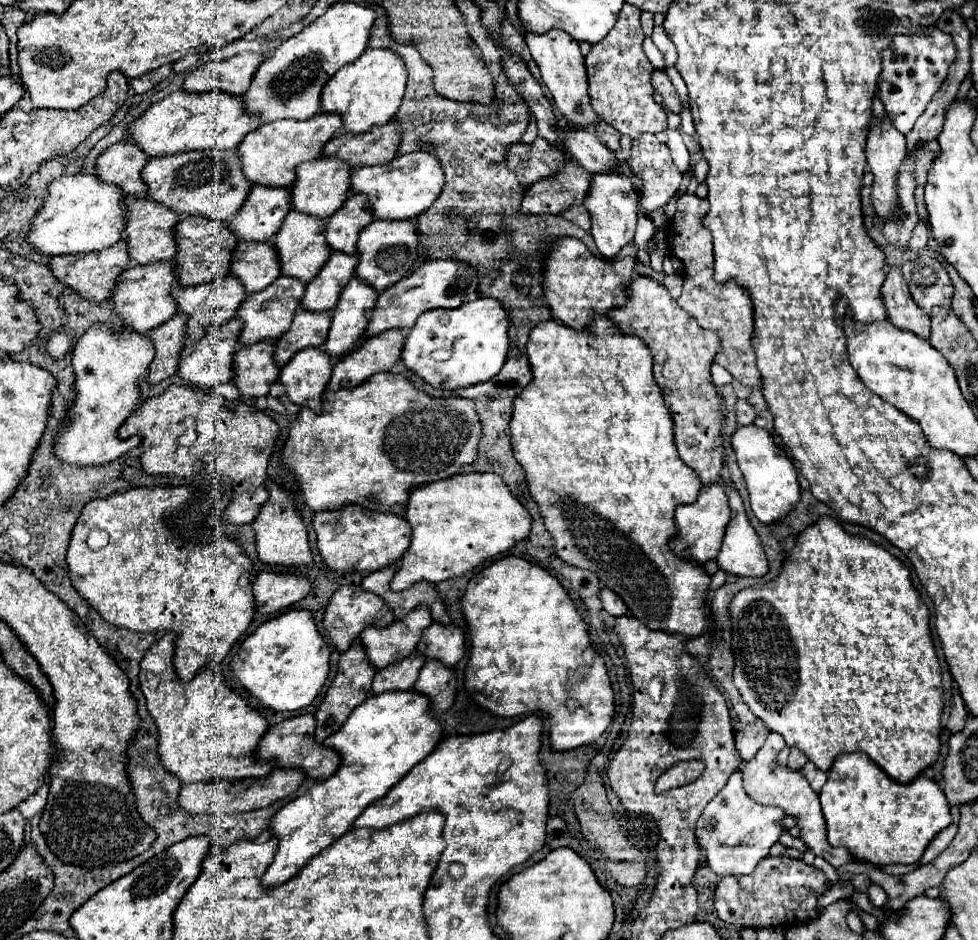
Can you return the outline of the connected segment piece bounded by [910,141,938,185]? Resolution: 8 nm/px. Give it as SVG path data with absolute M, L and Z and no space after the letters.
M924 141L910 153L910 157L914 159L914 179L916 179L916 185L924 185L928 169L932 165L932 157L936 157L936 149L938 149L936 141Z

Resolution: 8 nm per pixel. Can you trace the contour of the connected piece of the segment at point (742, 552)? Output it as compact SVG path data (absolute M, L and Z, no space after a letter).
M720 477L720 485L724 487L726 495L728 495L728 501L730 501L730 509L732 509L732 517L730 517L730 523L726 527L726 535L724 535L724 541L722 541L722 549L716 557L716 563L722 571L726 573L732 573L732 575L752 575L752 577L760 577L768 571L768 563L766 563L766 553L764 553L764 547L758 539L758 533L754 531L754 527L750 525L748 517L746 517L746 511L744 511L744 505L742 505L742 499L734 487L734 483L726 477Z

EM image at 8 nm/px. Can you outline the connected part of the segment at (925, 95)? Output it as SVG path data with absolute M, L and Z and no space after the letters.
M930 27L914 35L894 37L892 45L884 51L878 91L888 117L892 117L892 123L900 133L906 135L920 117L920 113L924 113L928 101L932 101L934 93L940 89L948 73L948 65L954 61L954 57L956 49L950 35L942 33L938 27Z

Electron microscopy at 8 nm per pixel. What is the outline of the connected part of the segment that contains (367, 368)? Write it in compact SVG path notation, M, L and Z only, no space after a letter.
M392 329L382 335L368 337L354 351L344 355L332 369L328 389L352 389L364 383L374 373L390 371L392 365L400 359L404 347L404 331Z

